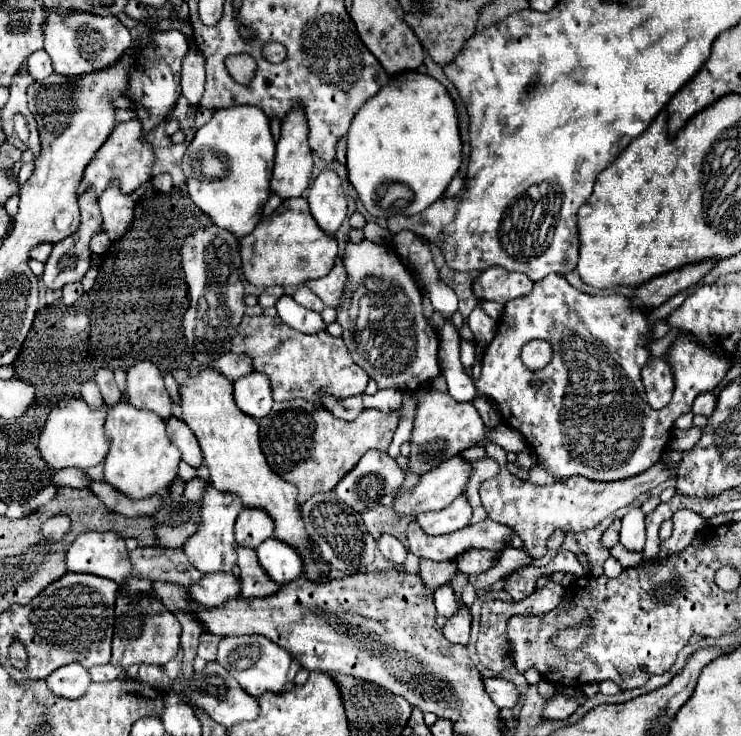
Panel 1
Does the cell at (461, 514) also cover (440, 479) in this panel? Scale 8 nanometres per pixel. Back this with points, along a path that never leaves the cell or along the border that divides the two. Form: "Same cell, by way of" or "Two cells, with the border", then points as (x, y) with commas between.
Two cells, with the border (416, 516), (423, 513), (441, 511), (441, 509), (451, 505), (459, 495), (464, 494)

